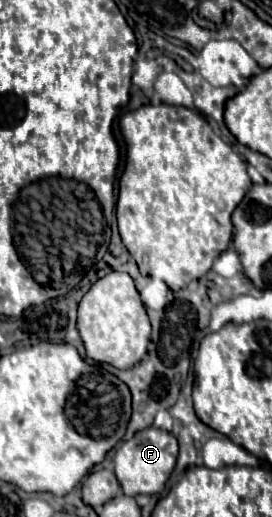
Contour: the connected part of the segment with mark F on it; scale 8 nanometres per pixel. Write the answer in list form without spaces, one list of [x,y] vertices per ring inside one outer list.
[[[149,426],[141,432],[137,432],[131,440],[123,442],[115,454],[115,474],[117,480],[127,496],[137,494],[159,494],[165,488],[165,482],[175,468],[177,460],[177,440],[173,434],[157,430],[155,426]]]

